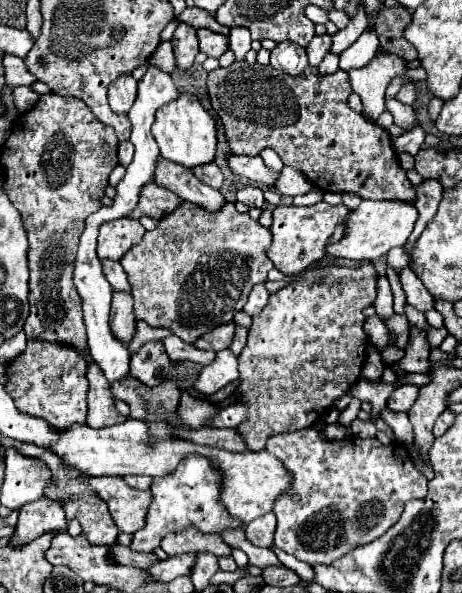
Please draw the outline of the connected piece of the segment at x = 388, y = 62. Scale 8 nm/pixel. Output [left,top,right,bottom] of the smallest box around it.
[347,54,407,122]

